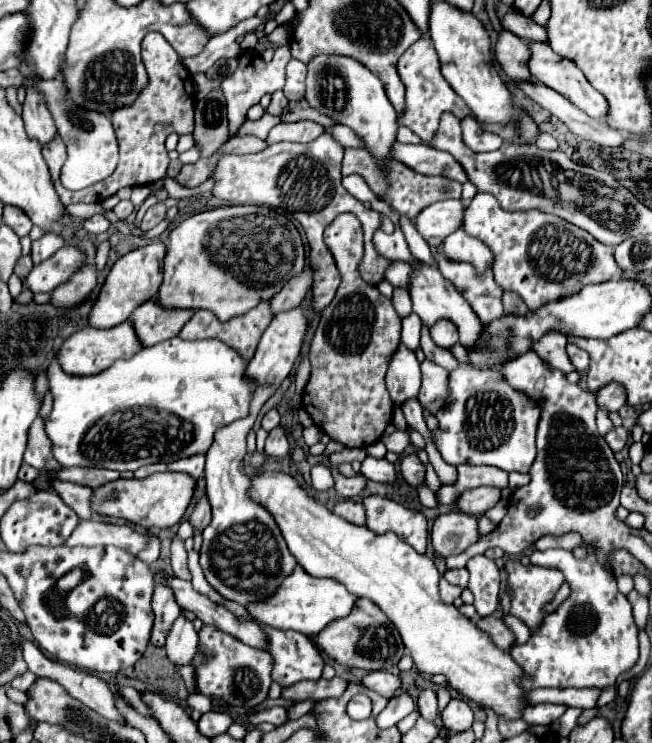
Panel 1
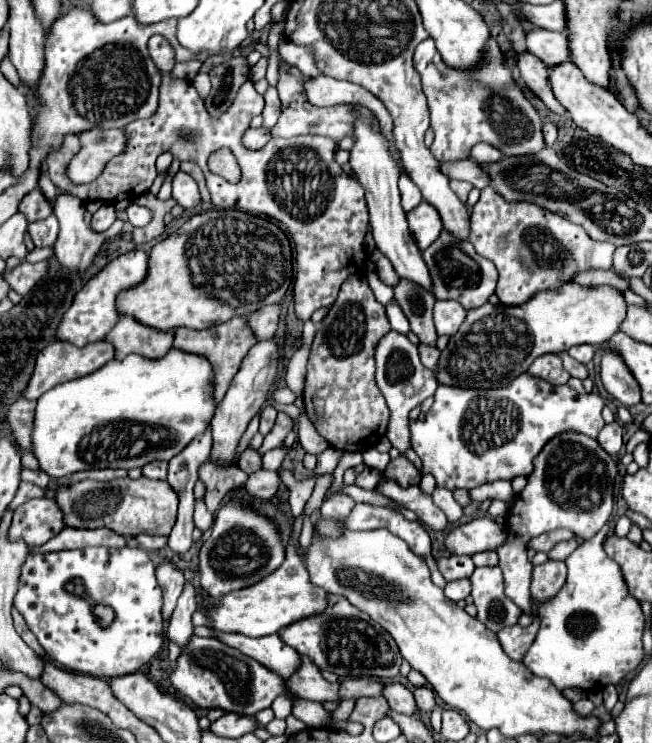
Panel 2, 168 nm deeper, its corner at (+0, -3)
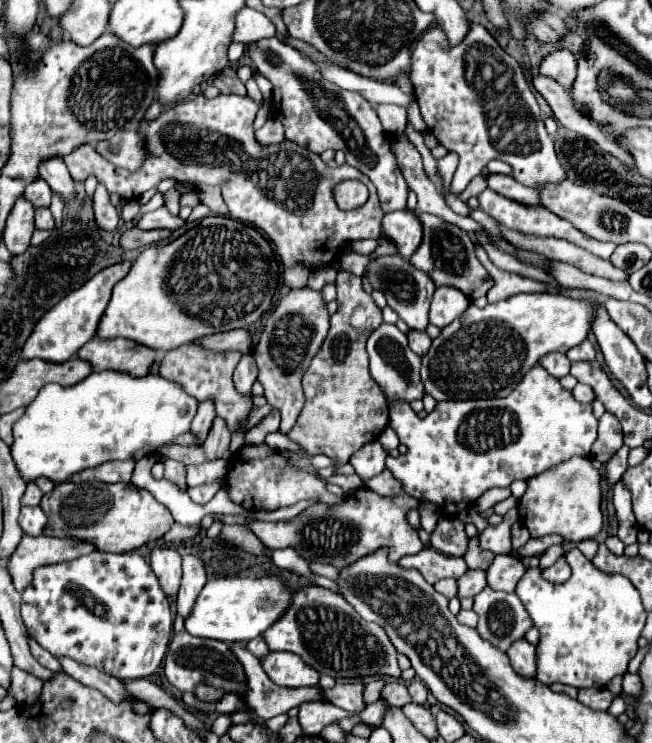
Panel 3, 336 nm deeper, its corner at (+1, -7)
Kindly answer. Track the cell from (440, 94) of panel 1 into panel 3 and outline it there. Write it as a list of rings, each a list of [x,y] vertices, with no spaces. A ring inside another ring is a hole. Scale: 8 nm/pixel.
[[[470,23],[466,37],[458,45],[450,45],[446,33],[438,25],[432,25],[432,29],[428,29],[412,49],[410,81],[430,133],[440,145],[444,145],[448,151],[456,151],[460,157],[460,165],[450,183],[450,191],[454,195],[460,195],[472,177],[480,175],[480,171],[492,159],[512,165],[514,179],[536,191],[544,189],[544,185],[556,185],[566,179],[566,173],[556,159],[554,141],[544,127],[538,101],[524,77],[520,63],[510,57],[482,25]]]

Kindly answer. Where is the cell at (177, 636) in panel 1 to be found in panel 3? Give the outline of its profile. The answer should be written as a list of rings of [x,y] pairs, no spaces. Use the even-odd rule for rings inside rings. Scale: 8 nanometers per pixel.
[[[184,555],[182,557],[182,583],[180,583],[180,591],[176,595],[178,615],[188,617],[188,613],[204,585],[206,585],[206,567],[204,567],[202,559],[196,555]]]

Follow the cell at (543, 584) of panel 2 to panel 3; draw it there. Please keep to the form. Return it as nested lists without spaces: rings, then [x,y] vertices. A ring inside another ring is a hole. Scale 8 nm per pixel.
[[[560,557],[552,567],[548,567],[548,569],[544,569],[542,571],[542,575],[548,579],[548,581],[552,581],[552,583],[564,583],[568,577],[570,577],[570,565],[566,563],[566,559],[564,557]]]

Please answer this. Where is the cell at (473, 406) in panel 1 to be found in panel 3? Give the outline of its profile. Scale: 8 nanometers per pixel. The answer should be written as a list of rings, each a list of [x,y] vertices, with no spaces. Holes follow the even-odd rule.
[[[536,365],[536,367],[532,367],[532,369],[524,375],[524,379],[520,381],[520,385],[518,385],[508,397],[504,397],[504,399],[442,401],[442,403],[438,403],[436,409],[434,409],[428,417],[424,417],[424,419],[420,419],[420,417],[412,411],[412,407],[410,407],[408,403],[404,403],[404,401],[396,401],[396,403],[394,403],[394,401],[392,401],[392,403],[390,403],[390,427],[398,433],[400,443],[404,443],[404,445],[408,447],[408,452],[400,454],[397,457],[388,455],[385,460],[385,465],[394,473],[394,477],[402,483],[402,489],[404,489],[408,495],[412,495],[412,497],[418,499],[418,501],[434,503],[434,505],[442,511],[442,515],[456,515],[456,513],[464,511],[466,507],[474,505],[476,499],[478,499],[486,489],[492,489],[492,487],[508,487],[514,479],[524,479],[524,481],[528,481],[530,477],[534,477],[534,475],[538,475],[538,473],[544,473],[546,469],[552,469],[552,467],[560,465],[560,461],[568,461],[568,459],[574,457],[574,455],[578,455],[578,457],[588,457],[588,455],[590,455],[590,447],[592,447],[592,443],[594,443],[594,439],[596,439],[596,423],[598,423],[598,421],[596,421],[596,417],[594,417],[590,405],[578,403],[578,401],[572,397],[572,393],[566,391],[566,389],[560,385],[560,381],[558,381],[556,377],[552,377],[548,371],[544,371],[542,365]]]

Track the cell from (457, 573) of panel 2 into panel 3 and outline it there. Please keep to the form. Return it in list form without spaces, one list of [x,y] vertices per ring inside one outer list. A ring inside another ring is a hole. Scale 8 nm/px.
[[[424,547],[420,553],[414,553],[414,555],[406,555],[398,561],[400,567],[404,569],[416,569],[422,573],[422,577],[434,585],[436,581],[444,579],[444,577],[454,577],[454,579],[460,579],[468,567],[466,567],[466,561],[464,559],[456,559],[456,557],[446,557],[438,551],[434,551],[432,547]]]

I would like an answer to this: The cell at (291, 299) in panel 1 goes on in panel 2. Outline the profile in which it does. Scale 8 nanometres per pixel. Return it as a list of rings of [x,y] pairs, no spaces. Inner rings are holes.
[[[265,305],[265,309],[257,309],[257,313],[249,315],[249,325],[257,339],[273,337],[277,331],[277,323],[281,317],[281,305]]]

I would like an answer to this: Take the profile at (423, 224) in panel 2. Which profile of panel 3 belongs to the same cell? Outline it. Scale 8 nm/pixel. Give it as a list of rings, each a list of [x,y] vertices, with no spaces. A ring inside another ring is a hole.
[[[394,211],[384,215],[382,219],[384,237],[392,237],[396,245],[400,245],[400,255],[410,259],[410,255],[418,249],[422,241],[422,225],[418,217],[410,211]]]

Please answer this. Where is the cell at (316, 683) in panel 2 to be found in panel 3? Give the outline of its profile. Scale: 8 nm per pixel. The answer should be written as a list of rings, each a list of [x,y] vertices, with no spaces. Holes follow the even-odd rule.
[[[346,683],[346,685],[334,685],[332,689],[324,691],[324,695],[336,707],[350,711],[350,713],[360,713],[366,709],[362,689],[364,689],[362,683]]]

